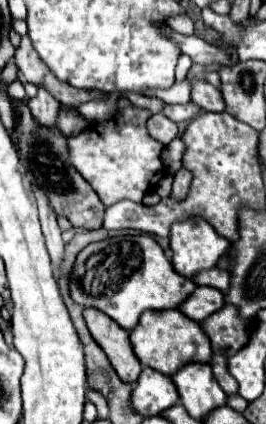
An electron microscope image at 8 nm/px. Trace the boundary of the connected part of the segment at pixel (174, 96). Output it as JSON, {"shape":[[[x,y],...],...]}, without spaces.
{"shape":[[[186,78],[182,82],[176,82],[168,90],[148,90],[148,92],[144,92],[144,96],[160,98],[166,104],[185,104],[191,100],[191,86],[192,84]]]}

